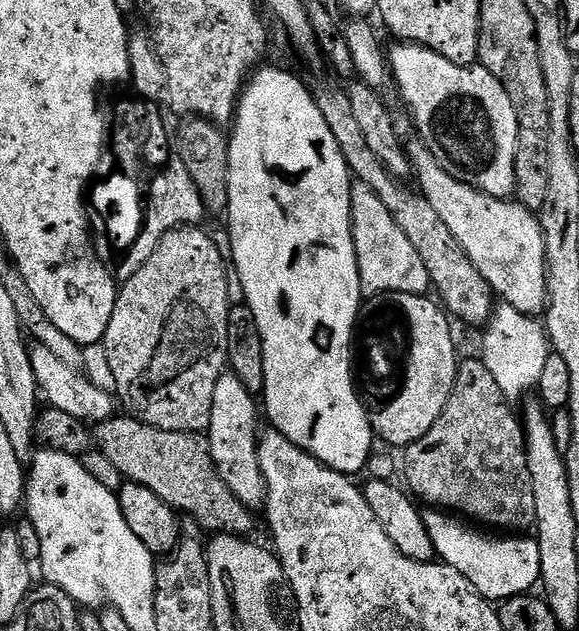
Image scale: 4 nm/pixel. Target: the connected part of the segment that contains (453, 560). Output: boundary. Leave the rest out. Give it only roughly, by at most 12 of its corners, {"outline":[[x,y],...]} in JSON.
{"outline":[[424,509],[438,561],[488,602],[534,591],[534,537],[499,536]]}

